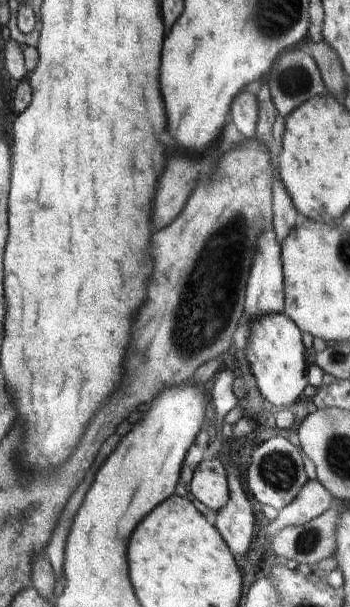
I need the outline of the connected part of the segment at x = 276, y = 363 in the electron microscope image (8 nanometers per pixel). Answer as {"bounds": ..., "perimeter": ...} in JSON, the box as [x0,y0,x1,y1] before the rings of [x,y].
{"bounds":[245,312,309,407],"perimeter":[[[283,312],[261,315],[251,321],[245,357],[262,397],[275,407],[293,405],[309,385],[305,367],[305,347],[301,343],[301,333],[297,326],[298,324]]]}

